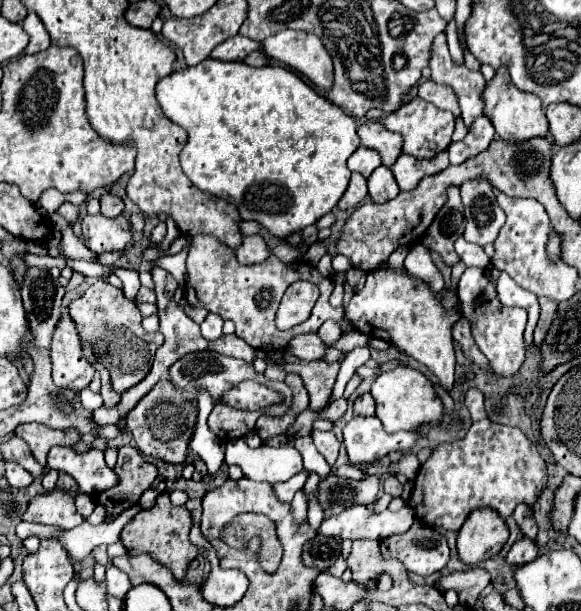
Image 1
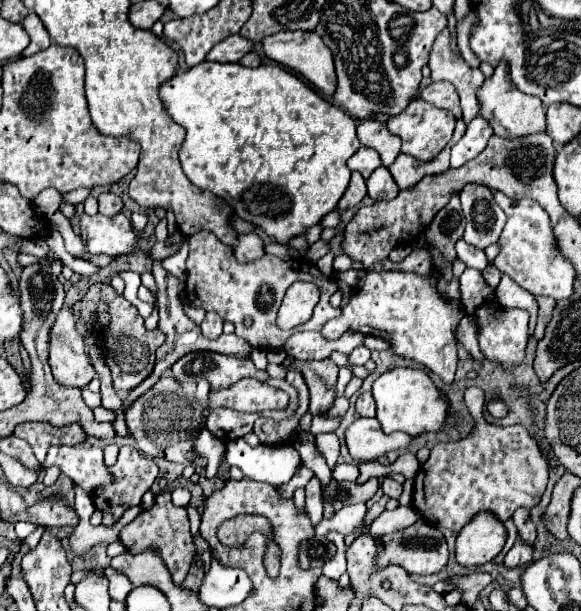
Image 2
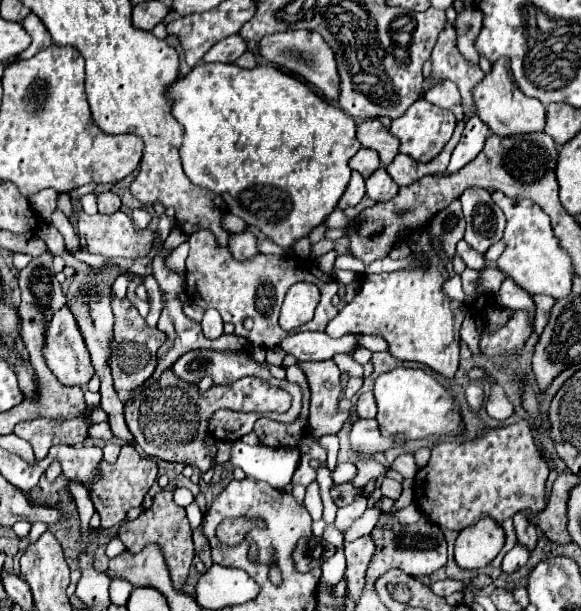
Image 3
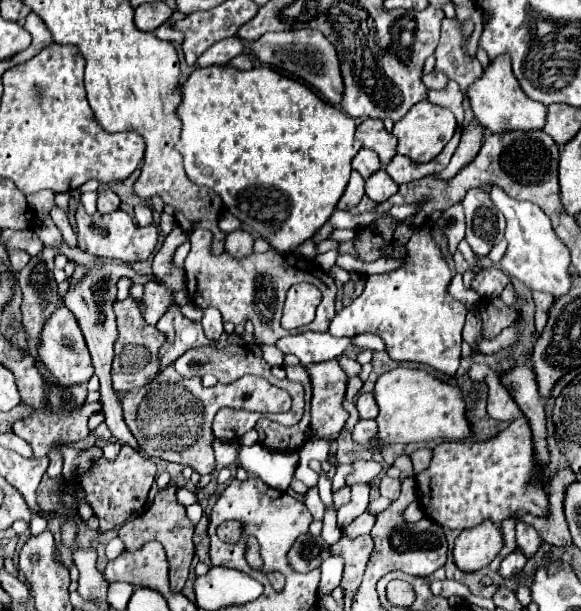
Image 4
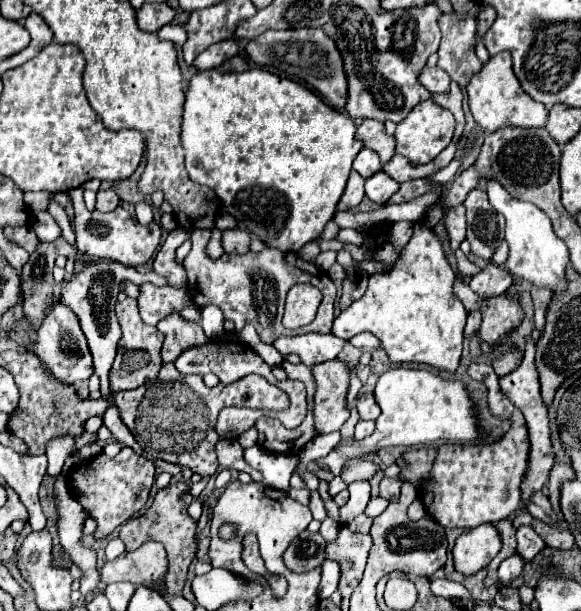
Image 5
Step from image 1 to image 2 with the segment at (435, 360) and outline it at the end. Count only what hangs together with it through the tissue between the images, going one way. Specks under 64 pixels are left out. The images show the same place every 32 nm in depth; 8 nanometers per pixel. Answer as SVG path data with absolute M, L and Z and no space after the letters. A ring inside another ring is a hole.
M370 272L366 274L364 286L342 308L342 314L326 322L322 334L330 340L340 338L348 330L382 336L390 342L390 348L396 356L406 356L428 366L446 384L450 384L458 364L456 328L466 312L460 302L444 298L436 286L436 274L422 276L416 272Z

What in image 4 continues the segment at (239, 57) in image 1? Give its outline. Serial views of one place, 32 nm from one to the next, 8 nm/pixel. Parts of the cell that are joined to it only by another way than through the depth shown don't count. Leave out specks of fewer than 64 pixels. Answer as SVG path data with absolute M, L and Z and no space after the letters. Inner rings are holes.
M232 36L232 38L226 38L226 40L220 40L218 44L210 46L202 56L200 60L196 62L198 66L214 66L214 64L228 64L232 58L236 58L238 54L242 54L242 42Z

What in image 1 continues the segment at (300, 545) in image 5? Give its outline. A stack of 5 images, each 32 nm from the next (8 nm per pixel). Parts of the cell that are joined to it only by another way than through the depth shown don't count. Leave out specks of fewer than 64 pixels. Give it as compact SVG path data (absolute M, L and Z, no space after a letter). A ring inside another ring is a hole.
M316 536L302 548L304 566L314 566L324 570L338 558L338 544L328 536Z

